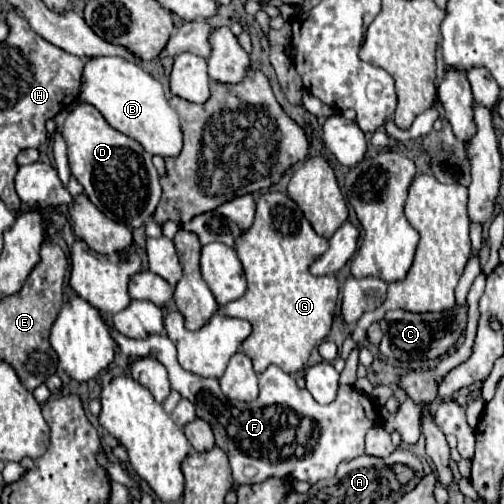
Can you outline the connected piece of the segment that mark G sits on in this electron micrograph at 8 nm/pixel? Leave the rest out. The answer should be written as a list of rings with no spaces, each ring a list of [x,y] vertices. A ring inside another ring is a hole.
[[[267,192],[257,200],[255,220],[249,230],[235,238],[235,252],[243,264],[247,290],[241,298],[227,302],[221,312],[229,318],[251,322],[253,330],[241,344],[253,360],[255,372],[275,364],[287,374],[305,368],[311,350],[321,344],[333,322],[337,304],[337,278],[313,276],[309,266],[327,250],[327,240],[313,232],[299,206],[283,192]]]

